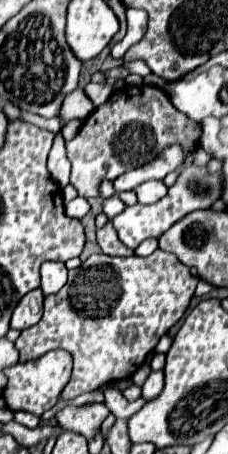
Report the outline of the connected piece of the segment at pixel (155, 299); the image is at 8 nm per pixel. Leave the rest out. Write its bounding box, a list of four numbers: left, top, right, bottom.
[16,249,198,401]

